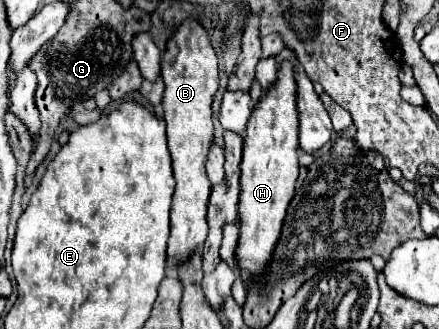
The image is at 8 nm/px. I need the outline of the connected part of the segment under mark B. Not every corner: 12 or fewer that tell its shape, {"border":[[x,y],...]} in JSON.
{"border":[[184,19],[162,57],[168,263],[206,239],[218,57]]}

